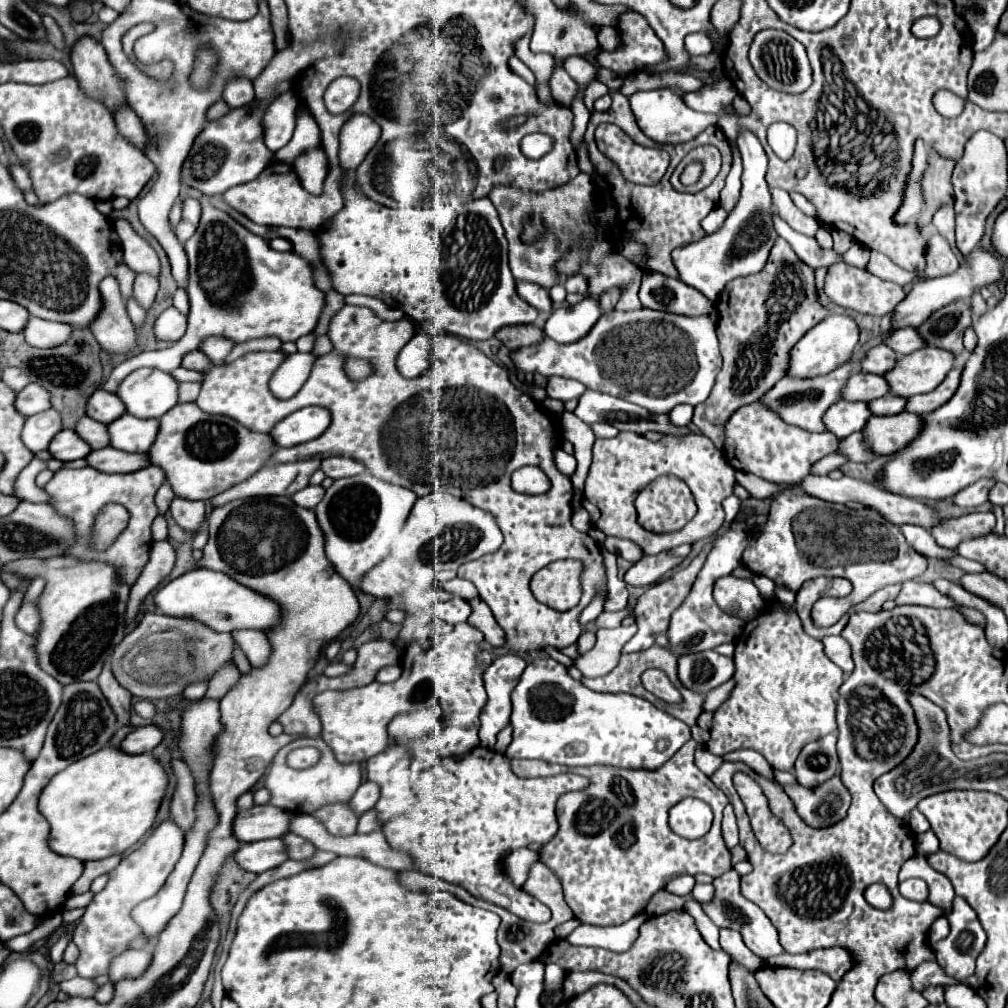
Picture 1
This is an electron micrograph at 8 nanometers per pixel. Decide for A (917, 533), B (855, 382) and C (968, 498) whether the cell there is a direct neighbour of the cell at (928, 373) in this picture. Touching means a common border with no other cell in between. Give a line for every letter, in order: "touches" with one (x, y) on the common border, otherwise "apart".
A: apart
B: touches (886, 383)
C: apart

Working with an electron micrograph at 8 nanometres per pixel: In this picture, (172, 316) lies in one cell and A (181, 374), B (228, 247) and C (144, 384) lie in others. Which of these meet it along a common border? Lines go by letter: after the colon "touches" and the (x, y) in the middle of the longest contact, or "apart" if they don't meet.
A: apart
B: touches (184, 332)
C: apart

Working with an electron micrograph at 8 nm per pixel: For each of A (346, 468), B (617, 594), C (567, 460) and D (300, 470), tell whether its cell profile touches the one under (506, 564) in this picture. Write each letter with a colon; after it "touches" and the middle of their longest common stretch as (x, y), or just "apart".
A: touches (348, 457)
B: touches (605, 566)
C: touches (557, 465)
D: touches (296, 460)

